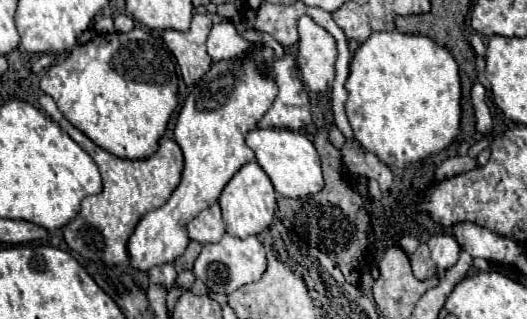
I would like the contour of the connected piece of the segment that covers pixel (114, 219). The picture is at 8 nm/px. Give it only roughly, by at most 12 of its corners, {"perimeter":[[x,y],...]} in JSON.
{"perimeter":[[49,95],[45,113],[91,159],[103,191],[63,227],[87,259],[129,267],[127,239],[179,185],[173,139],[121,159],[75,129]]}

